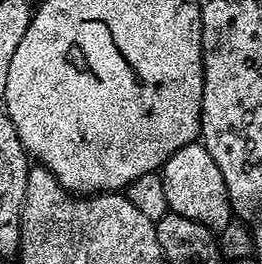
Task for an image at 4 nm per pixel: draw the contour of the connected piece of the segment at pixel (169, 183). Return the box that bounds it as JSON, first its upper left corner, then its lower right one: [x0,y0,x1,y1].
[161,140,233,232]

